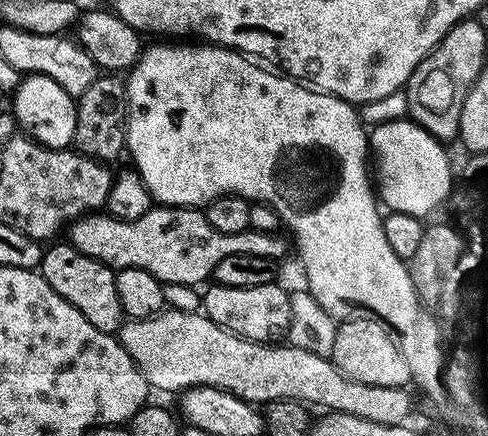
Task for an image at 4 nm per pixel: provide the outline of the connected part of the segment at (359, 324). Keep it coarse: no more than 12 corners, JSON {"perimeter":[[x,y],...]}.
{"perimeter":[[382,321],[337,326],[331,358],[367,387],[405,389],[411,367]]}

